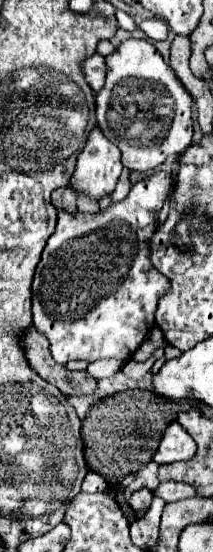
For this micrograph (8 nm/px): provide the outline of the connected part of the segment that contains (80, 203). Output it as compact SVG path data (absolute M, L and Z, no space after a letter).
M82 194L77 198L77 208L81 212L89 214L97 214L98 210L100 210L98 202L94 202L94 200L92 200L92 198L88 198L88 196L84 196L84 198L82 198Z

